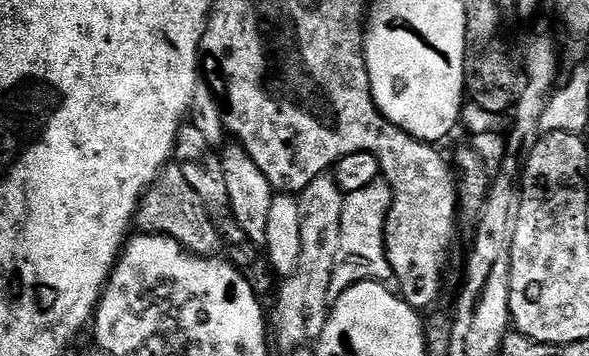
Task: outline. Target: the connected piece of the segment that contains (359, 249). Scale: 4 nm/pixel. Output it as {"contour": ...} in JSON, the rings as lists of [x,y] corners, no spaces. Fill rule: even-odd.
{"contour":[[[383,178],[370,182],[370,186],[363,190],[354,190],[345,195],[342,238],[334,266],[334,278],[330,278],[330,293],[333,297],[342,295],[347,288],[361,284],[363,280],[374,280],[382,285],[394,281],[394,270],[390,270],[390,262],[384,253],[384,227],[391,205],[392,187]]]}

